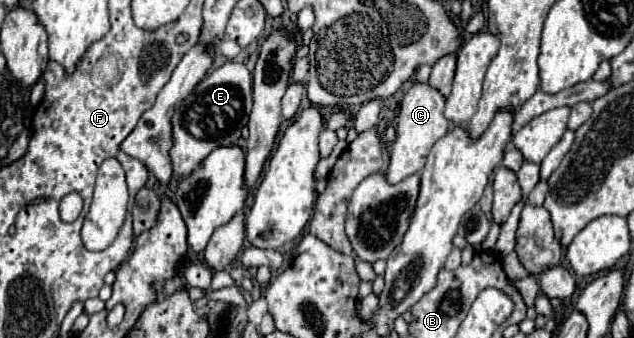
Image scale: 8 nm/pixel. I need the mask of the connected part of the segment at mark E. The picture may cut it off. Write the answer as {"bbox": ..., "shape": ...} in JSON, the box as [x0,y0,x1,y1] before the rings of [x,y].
{"bbox":[172,61,252,175],"shape":[[[226,61],[222,67],[206,75],[192,95],[172,115],[172,169],[178,175],[190,175],[198,163],[218,145],[236,145],[242,127],[252,111],[252,77],[244,63]]]}

